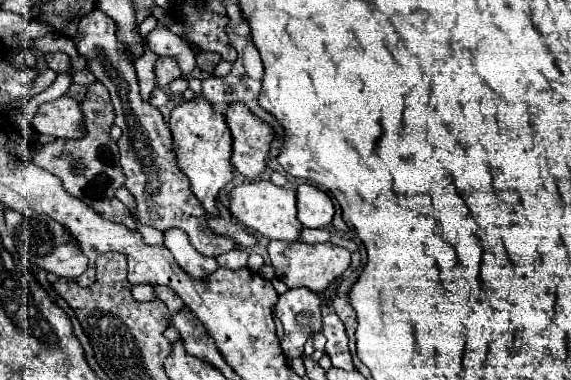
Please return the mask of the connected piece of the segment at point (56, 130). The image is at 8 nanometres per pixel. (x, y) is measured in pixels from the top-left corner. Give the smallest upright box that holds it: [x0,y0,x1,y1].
[33,96,81,138]

